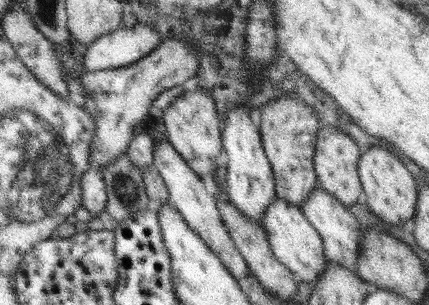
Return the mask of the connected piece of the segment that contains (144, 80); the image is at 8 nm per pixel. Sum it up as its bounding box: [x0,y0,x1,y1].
[80,38,199,169]

